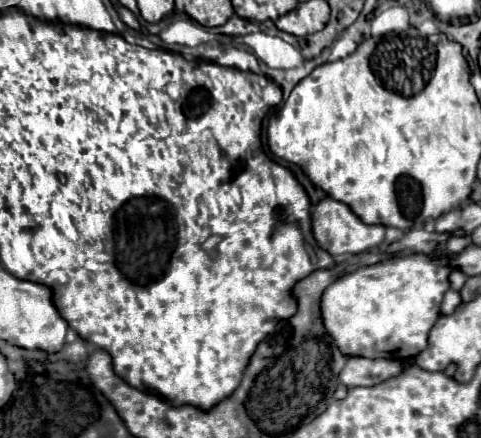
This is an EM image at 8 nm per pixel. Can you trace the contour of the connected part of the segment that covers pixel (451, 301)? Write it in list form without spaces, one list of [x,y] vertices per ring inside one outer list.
[[[449,290],[447,294],[445,294],[445,302],[443,302],[443,306],[441,306],[441,314],[451,314],[457,306],[461,304],[461,298],[459,298],[459,292],[455,292],[455,290]]]

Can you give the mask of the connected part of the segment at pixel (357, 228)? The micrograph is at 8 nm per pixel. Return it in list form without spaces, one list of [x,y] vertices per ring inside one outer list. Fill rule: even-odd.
[[[323,198],[313,210],[313,236],[317,244],[327,250],[331,256],[337,254],[359,254],[371,248],[377,248],[385,240],[385,226],[369,226],[361,222],[347,204],[333,198]]]

